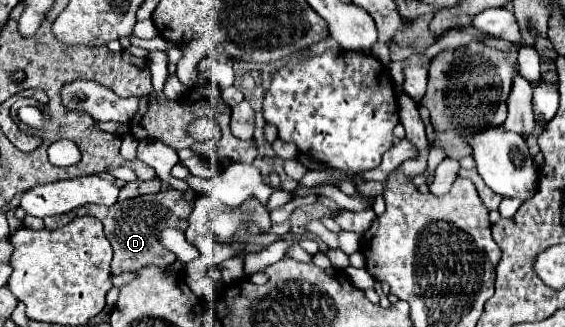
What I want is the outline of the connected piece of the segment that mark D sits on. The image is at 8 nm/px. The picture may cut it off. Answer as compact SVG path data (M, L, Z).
M164 189L156 195L144 195L136 199L126 199L122 203L114 203L110 207L104 205L82 205L70 213L56 215L56 217L46 217L44 227L46 229L58 229L62 227L62 219L74 219L76 215L92 215L102 221L104 233L110 239L114 247L114 257L112 257L112 273L124 273L124 271L138 271L146 265L172 265L176 261L174 253L166 251L158 243L158 235L162 229L176 227L176 229L186 229L188 227L188 215L194 205L194 193L192 191L176 191L176 189Z

